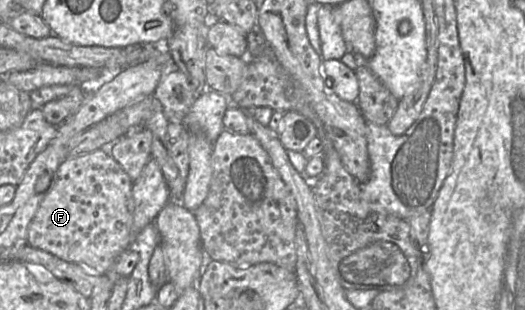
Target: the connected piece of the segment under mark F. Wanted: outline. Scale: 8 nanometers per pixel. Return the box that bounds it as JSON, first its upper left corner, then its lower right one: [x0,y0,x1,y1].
[28,149,133,275]

